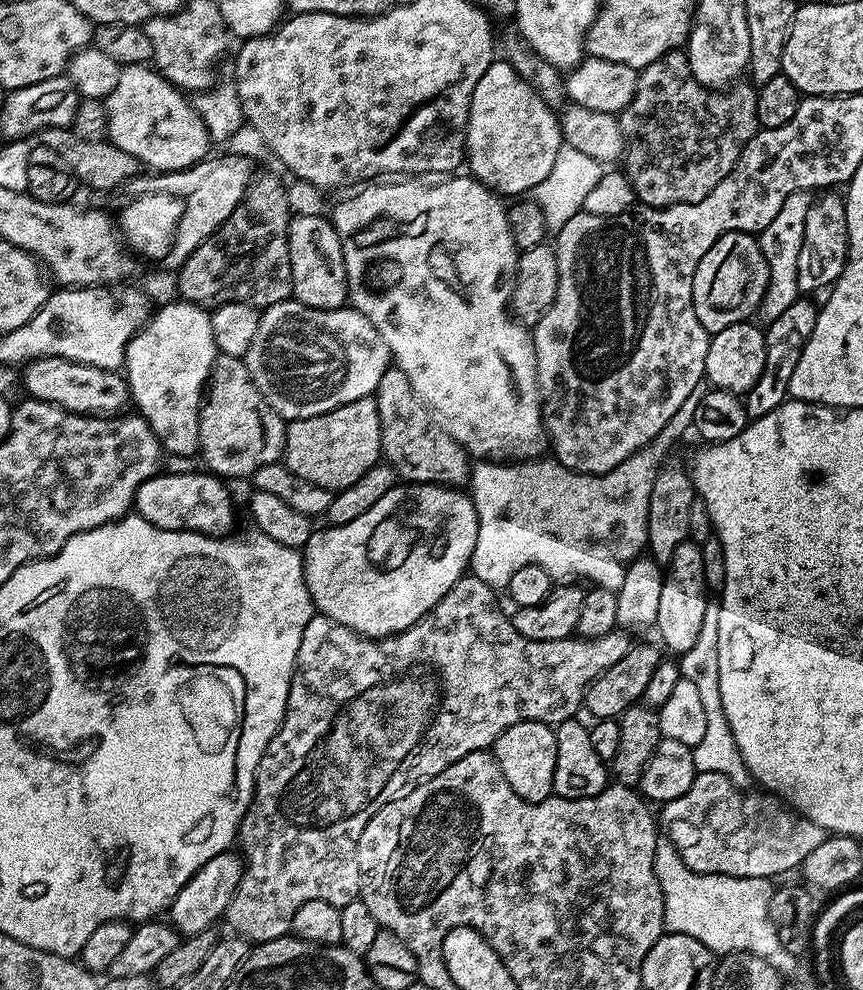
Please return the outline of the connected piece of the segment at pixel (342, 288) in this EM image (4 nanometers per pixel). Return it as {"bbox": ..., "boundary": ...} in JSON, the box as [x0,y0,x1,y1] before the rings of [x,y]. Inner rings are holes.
{"bbox":[288,212,349,312],"boundary":[[[304,212],[301,216],[293,215],[288,222],[288,245],[292,271],[292,296],[295,300],[311,308],[327,312],[345,307],[349,303],[346,262],[342,258],[342,242],[338,238],[336,227],[333,226],[331,219],[327,215],[315,216],[312,212]]]}

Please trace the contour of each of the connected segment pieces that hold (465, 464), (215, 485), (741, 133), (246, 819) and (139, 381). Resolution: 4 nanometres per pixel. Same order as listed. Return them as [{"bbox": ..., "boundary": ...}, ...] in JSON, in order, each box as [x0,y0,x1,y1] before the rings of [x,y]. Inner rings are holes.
[{"bbox":[374,366,470,486],"boundary":[[[389,366],[382,374],[374,399],[380,415],[380,447],[382,456],[391,464],[401,481],[413,484],[464,486],[470,480],[470,456],[429,412],[408,385],[401,368]]]},{"bbox":[134,470,236,536],"boundary":[[[195,470],[188,473],[172,473],[151,476],[138,486],[134,508],[139,519],[150,522],[153,528],[174,530],[178,534],[187,530],[201,536],[224,536],[236,522],[236,508],[232,496],[221,477],[207,471]]]},{"bbox":[618,50,760,208],"boundary":[[[680,50],[667,52],[662,58],[650,62],[650,66],[639,69],[639,73],[635,98],[618,114],[626,145],[622,171],[632,184],[635,199],[650,208],[702,202],[702,198],[734,170],[742,150],[760,128],[756,113],[757,89],[748,82],[733,82],[723,90],[699,84],[690,70],[687,55]]]},{"bbox":[226,574,634,944],"boundary":[[[466,574],[449,592],[441,595],[434,607],[419,622],[405,632],[379,638],[363,636],[319,614],[313,615],[311,622],[305,624],[302,642],[296,647],[296,668],[290,673],[288,682],[288,711],[283,713],[280,727],[273,731],[272,740],[264,749],[264,757],[256,762],[256,788],[252,791],[252,799],[248,801],[246,814],[240,817],[238,848],[240,844],[239,851],[245,863],[244,873],[240,875],[236,893],[226,913],[226,921],[236,931],[233,933],[237,937],[256,944],[265,944],[291,933],[294,914],[298,914],[299,908],[306,902],[321,900],[342,909],[357,900],[360,894],[356,853],[358,838],[362,838],[366,822],[370,822],[370,818],[374,818],[374,814],[378,814],[382,806],[395,800],[409,786],[415,786],[429,776],[442,774],[442,770],[458,762],[458,758],[471,752],[491,749],[496,739],[518,722],[537,720],[555,726],[564,720],[573,719],[577,715],[576,711],[581,711],[588,687],[602,673],[610,670],[614,662],[619,662],[634,643],[633,637],[628,637],[631,635],[624,630],[602,634],[598,638],[569,638],[558,642],[538,642],[522,638],[522,634],[514,630],[509,613],[500,612],[496,596],[497,593],[490,586],[486,586],[486,582],[482,582],[477,576]]]},{"bbox":[122,298,218,457],"boundary":[[[179,298],[173,300],[173,304],[164,304],[157,312],[155,309],[149,315],[143,328],[126,346],[122,368],[126,373],[131,403],[140,407],[137,408],[139,415],[152,427],[161,449],[168,456],[195,457],[200,450],[200,410],[206,396],[206,385],[216,367],[218,353],[209,309]]]}]

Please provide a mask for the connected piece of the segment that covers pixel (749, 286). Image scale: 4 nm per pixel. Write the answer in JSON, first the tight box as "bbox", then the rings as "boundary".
{"bbox":[694,232,768,334],"boundary":[[[727,232],[722,234],[722,238],[718,238],[718,242],[714,242],[714,246],[710,246],[710,250],[706,250],[706,254],[702,254],[698,270],[694,270],[694,314],[698,314],[698,322],[702,322],[702,326],[710,334],[726,330],[726,326],[751,321],[757,315],[767,285],[768,263],[760,249],[759,239],[751,232]]]}

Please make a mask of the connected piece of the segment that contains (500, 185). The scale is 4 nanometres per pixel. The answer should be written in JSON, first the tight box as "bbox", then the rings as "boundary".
{"bbox":[464,58,562,198],"boundary":[[[503,58],[493,59],[491,66],[478,78],[478,86],[474,86],[472,105],[468,115],[468,126],[464,130],[464,151],[466,168],[469,173],[487,188],[501,197],[516,198],[521,194],[531,193],[554,166],[554,158],[558,158],[558,150],[562,147],[560,138],[560,122],[557,113],[538,98],[538,94]]]}

